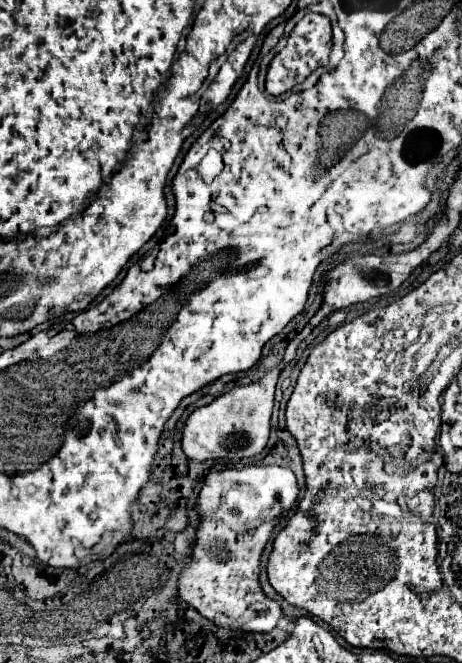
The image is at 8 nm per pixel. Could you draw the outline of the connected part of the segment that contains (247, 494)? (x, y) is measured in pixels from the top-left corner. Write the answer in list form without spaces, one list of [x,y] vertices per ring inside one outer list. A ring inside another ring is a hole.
[[[250,465],[244,469],[210,471],[198,499],[198,511],[202,515],[202,523],[196,533],[192,559],[188,567],[182,571],[178,581],[178,595],[218,627],[236,631],[254,631],[254,633],[272,631],[278,619],[282,617],[282,609],[260,587],[260,581],[258,581],[260,555],[272,537],[278,517],[282,515],[282,511],[292,509],[292,505],[298,501],[298,495],[300,495],[300,487],[290,467]]]

